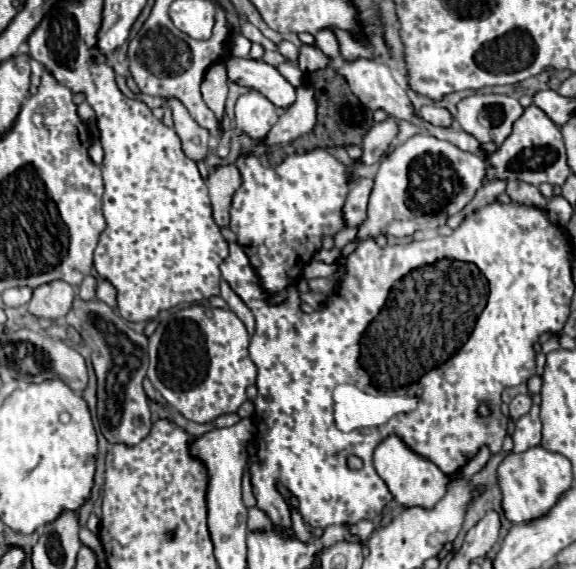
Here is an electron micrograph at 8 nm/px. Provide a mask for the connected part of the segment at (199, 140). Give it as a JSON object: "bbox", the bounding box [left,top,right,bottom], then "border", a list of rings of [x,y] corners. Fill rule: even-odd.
{"bbox":[167,98,209,162],"border":[[[167,98],[167,106],[173,112],[173,122],[175,122],[175,132],[183,142],[183,152],[187,158],[199,162],[207,154],[207,138],[209,132],[201,128],[191,116],[189,110],[177,100],[177,98]]]}

